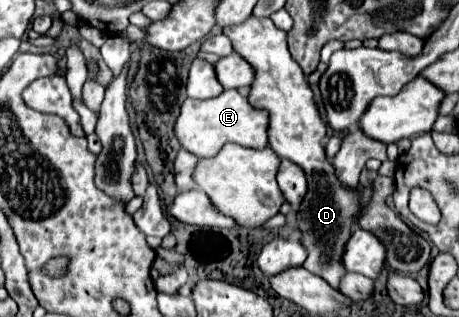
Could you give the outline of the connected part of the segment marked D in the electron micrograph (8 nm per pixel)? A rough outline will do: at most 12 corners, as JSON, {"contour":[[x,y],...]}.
{"contour":[[250,16],[222,32],[254,68],[280,158],[306,172],[304,268],[332,288],[360,212],[324,154],[326,124],[286,32]]}

